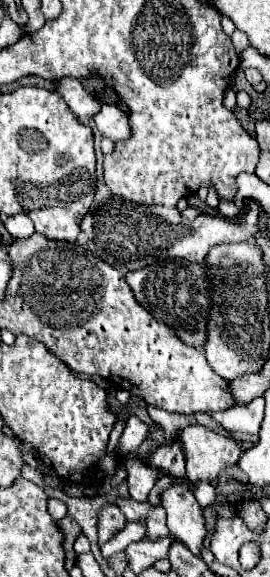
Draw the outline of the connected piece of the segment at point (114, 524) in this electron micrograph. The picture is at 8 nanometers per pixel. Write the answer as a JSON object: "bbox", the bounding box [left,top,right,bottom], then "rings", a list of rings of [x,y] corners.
{"bbox":[98,504,126,544],"rings":[[[108,504],[98,512],[98,544],[108,542],[116,532],[124,530],[126,518],[116,504]]]}

